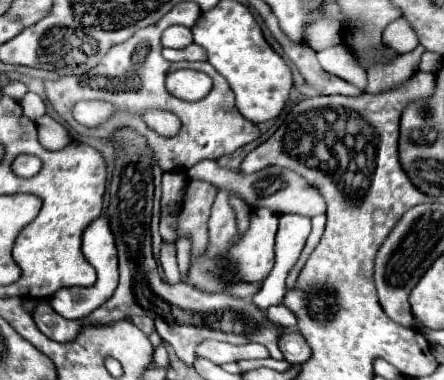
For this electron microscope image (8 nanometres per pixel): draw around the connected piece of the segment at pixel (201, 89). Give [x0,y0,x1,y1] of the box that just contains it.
[167,69,209,101]

